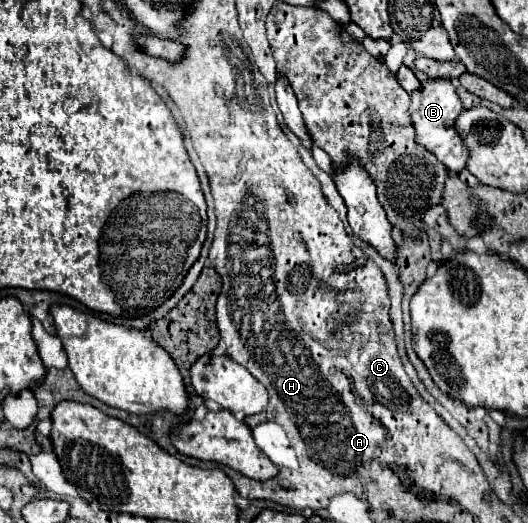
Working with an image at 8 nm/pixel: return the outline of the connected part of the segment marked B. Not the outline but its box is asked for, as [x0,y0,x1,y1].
[408,78,468,172]

